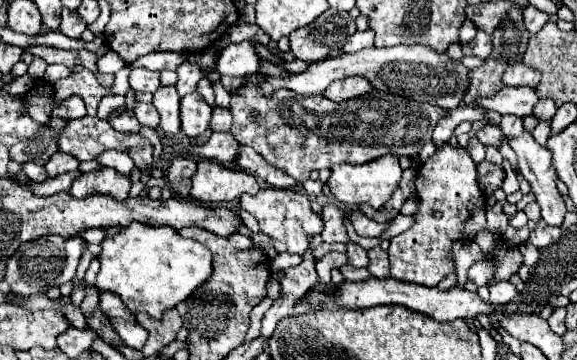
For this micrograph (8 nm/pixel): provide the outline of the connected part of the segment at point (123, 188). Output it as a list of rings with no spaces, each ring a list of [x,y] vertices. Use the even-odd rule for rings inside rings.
[[[101,167],[99,171],[83,173],[73,179],[69,195],[75,199],[85,199],[89,195],[113,195],[113,199],[127,199],[131,189],[129,177],[117,173],[111,167]]]

